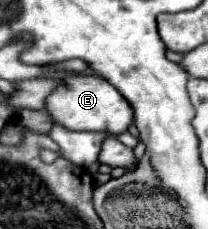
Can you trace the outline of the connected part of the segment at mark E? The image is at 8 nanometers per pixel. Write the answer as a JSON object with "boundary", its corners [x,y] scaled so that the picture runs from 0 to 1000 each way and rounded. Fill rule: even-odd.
{"boundary":[[[322,332],[226,428],[226,489],[255,533],[380,576],[514,576],[534,594],[591,585],[639,533],[639,472],[620,445],[534,376],[514,349],[476,332]]]}

